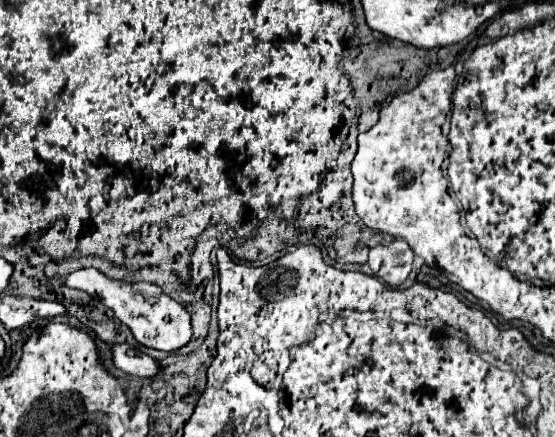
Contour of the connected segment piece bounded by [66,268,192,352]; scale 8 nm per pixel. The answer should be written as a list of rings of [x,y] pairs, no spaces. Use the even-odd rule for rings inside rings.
[[[82,268],[82,270],[72,272],[66,278],[66,284],[70,288],[84,290],[94,298],[96,296],[102,298],[102,304],[106,308],[110,308],[132,330],[134,338],[146,348],[154,348],[154,350],[162,350],[162,352],[176,352],[178,348],[186,346],[192,340],[192,324],[190,324],[188,310],[180,302],[176,302],[168,294],[164,294],[162,288],[156,284],[120,282],[120,280],[104,276],[96,268]]]

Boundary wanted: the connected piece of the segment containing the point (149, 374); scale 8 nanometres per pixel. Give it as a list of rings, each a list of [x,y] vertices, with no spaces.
[[[130,344],[112,346],[112,352],[114,352],[116,368],[124,370],[126,374],[140,376],[140,378],[154,378],[160,372],[158,360],[142,354],[138,348],[134,348]]]

